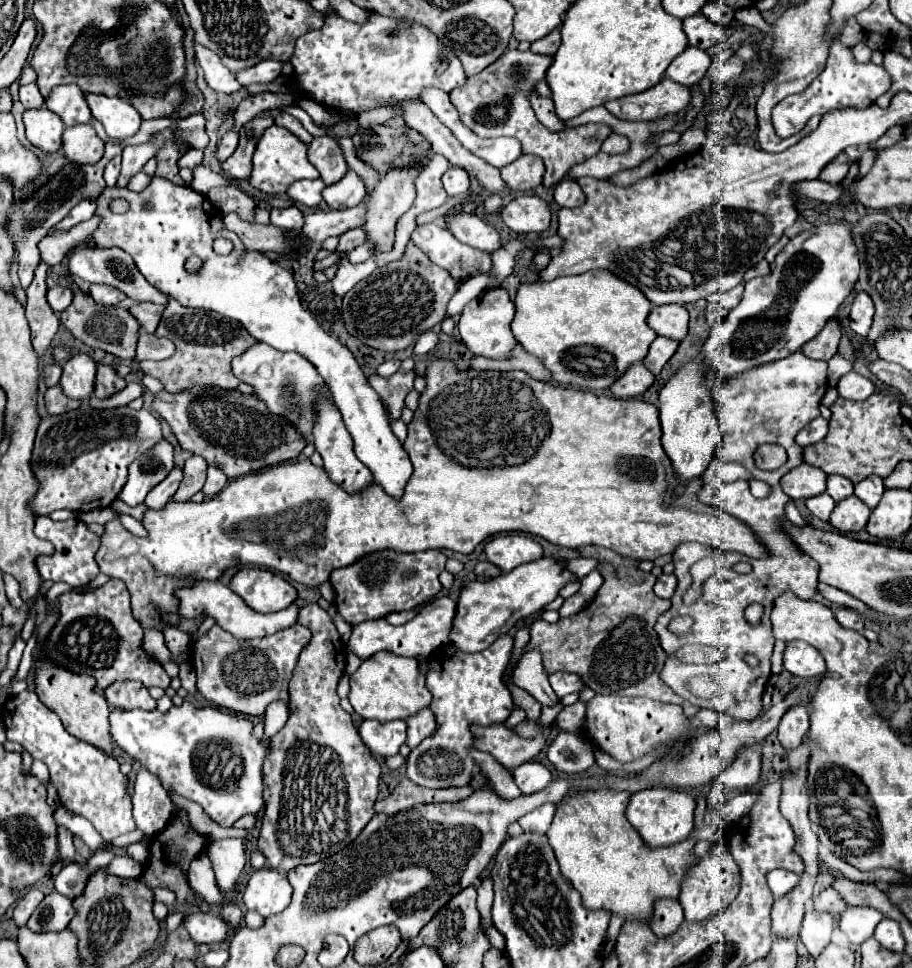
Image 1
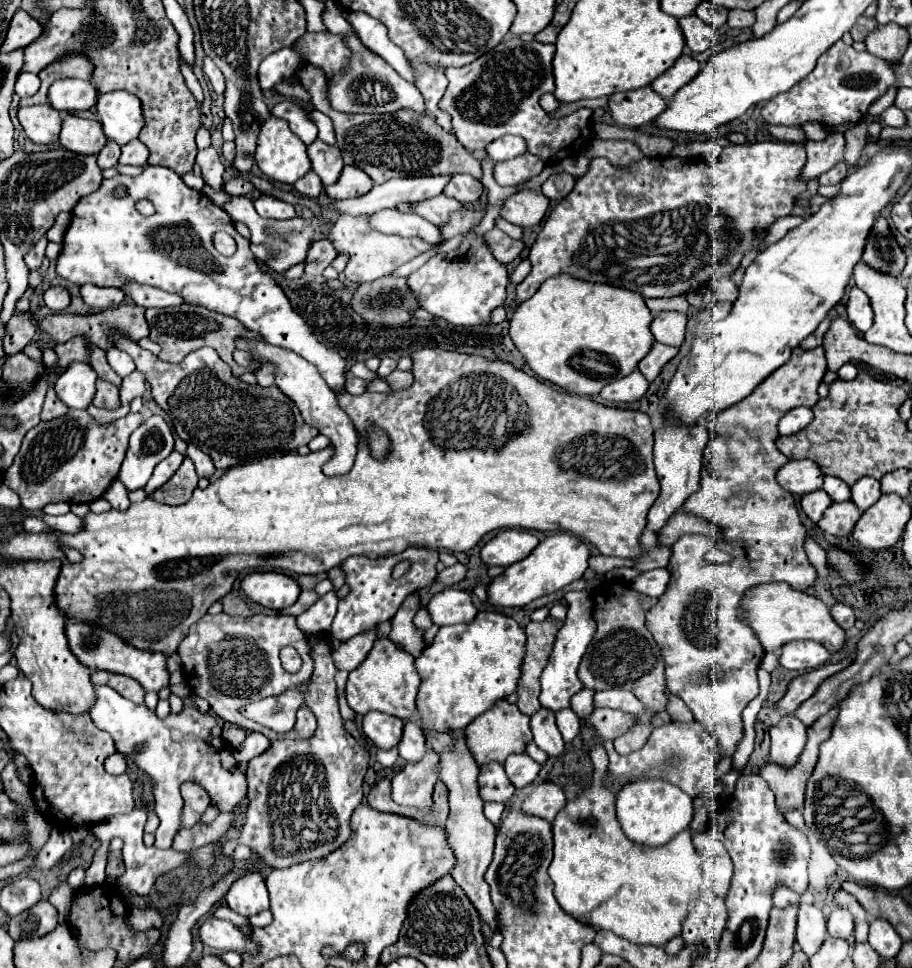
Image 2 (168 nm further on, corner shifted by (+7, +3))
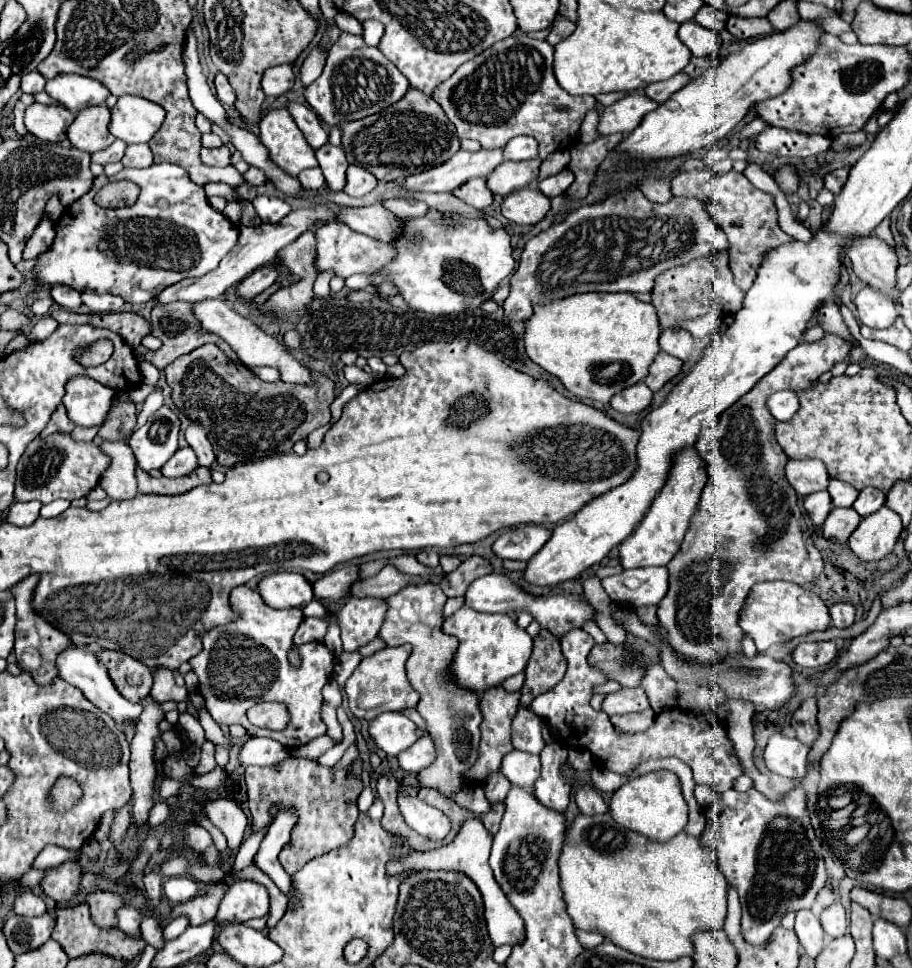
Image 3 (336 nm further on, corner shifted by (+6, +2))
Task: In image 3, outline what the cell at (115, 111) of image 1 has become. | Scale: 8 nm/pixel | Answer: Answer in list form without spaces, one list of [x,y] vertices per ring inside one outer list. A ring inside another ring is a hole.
[[[119,96],[111,108],[109,132],[127,144],[149,142],[163,118],[165,110],[161,106],[137,96]]]

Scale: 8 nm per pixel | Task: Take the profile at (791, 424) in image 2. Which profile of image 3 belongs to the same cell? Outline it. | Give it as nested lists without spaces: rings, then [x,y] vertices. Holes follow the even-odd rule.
[[[783,390],[783,392],[775,392],[769,398],[769,410],[771,414],[779,420],[779,422],[787,422],[789,418],[793,418],[793,414],[799,410],[799,398],[795,392]]]

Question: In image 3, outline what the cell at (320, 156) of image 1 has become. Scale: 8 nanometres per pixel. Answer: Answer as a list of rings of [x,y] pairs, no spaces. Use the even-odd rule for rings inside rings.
[[[323,144],[319,150],[315,150],[315,158],[319,162],[319,168],[323,170],[327,186],[333,192],[339,192],[345,186],[345,170],[349,164],[343,154],[343,148]]]

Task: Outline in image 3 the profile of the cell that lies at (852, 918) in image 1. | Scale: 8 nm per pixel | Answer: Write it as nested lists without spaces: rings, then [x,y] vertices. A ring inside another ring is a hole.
[[[833,904],[827,910],[823,910],[819,920],[821,920],[825,934],[831,938],[839,938],[847,932],[847,914],[841,904]]]

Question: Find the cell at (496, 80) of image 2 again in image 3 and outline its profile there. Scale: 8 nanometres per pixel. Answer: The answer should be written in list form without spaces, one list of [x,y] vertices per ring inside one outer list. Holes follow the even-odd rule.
[[[513,34],[485,52],[477,54],[473,60],[465,62],[463,66],[457,68],[457,72],[441,82],[435,92],[433,100],[445,110],[447,118],[455,124],[457,136],[477,140],[485,150],[501,148],[511,140],[513,136],[525,134],[533,136],[539,142],[539,158],[545,160],[549,154],[555,150],[567,148],[571,144],[577,144],[579,140],[579,126],[585,118],[585,112],[595,106],[593,96],[571,96],[567,94],[555,80],[553,74],[553,46],[547,44],[545,40],[531,40],[527,34]],[[557,106],[571,106],[567,112],[559,112]]]

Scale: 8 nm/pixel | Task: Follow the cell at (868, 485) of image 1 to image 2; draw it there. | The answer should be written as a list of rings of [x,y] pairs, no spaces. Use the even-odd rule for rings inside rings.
[[[862,477],[852,487],[852,501],[860,511],[866,511],[870,505],[874,505],[880,499],[880,481],[874,477]]]

